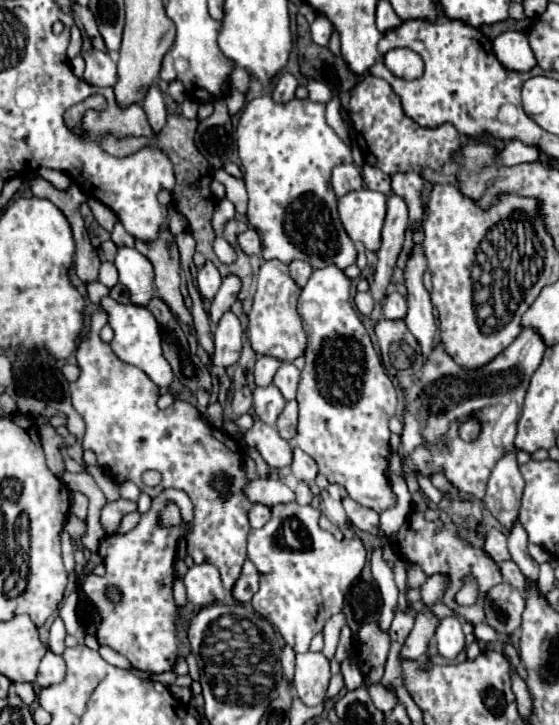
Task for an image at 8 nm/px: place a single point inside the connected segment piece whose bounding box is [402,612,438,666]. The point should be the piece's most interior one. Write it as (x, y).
(416, 644)

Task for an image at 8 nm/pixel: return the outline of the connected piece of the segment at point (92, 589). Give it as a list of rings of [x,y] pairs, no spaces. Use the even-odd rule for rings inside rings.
[[[162,490],[156,498],[152,498],[152,506],[148,512],[144,512],[140,516],[140,522],[136,524],[136,528],[132,528],[126,534],[106,534],[100,540],[100,548],[98,548],[98,556],[102,556],[102,562],[106,566],[106,574],[102,578],[98,576],[86,576],[80,586],[82,592],[94,602],[94,606],[98,608],[102,622],[98,626],[98,642],[102,646],[110,646],[112,650],[120,652],[122,656],[126,656],[134,668],[142,670],[142,672],[150,672],[150,674],[160,674],[160,672],[168,672],[174,668],[176,662],[176,604],[172,598],[172,584],[176,580],[176,572],[174,572],[174,562],[176,562],[176,546],[178,540],[184,538],[190,532],[194,520],[194,506],[188,498],[188,494],[184,494],[182,490]],[[172,500],[180,506],[182,510],[182,524],[174,526],[174,528],[158,528],[158,512],[162,510],[162,506]],[[108,584],[114,584],[122,590],[122,602],[120,604],[112,604],[104,590]]]

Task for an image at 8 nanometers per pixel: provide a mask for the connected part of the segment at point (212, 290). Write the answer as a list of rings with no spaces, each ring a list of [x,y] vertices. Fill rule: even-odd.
[[[206,262],[204,268],[198,272],[198,278],[196,278],[196,284],[198,284],[202,298],[212,300],[220,288],[220,282],[222,282],[222,278],[220,278],[216,266],[212,262]]]

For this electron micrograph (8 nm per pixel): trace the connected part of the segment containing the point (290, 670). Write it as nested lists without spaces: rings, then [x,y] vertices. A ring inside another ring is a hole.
[[[286,646],[282,650],[282,658],[280,660],[282,660],[282,668],[284,668],[284,678],[292,686],[292,678],[294,678],[294,650],[290,646]]]

